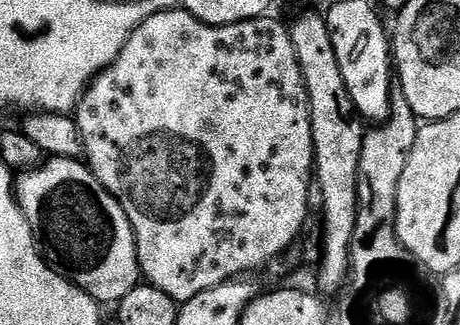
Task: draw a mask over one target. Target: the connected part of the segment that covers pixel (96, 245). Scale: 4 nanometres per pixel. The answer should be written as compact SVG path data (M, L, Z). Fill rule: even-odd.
M47 157L35 170L19 173L16 178L18 206L24 212L27 224L32 228L39 251L45 255L51 270L76 284L88 296L100 304L116 304L128 292L140 285L138 249L134 229L120 204L96 180L89 165L76 158Z

